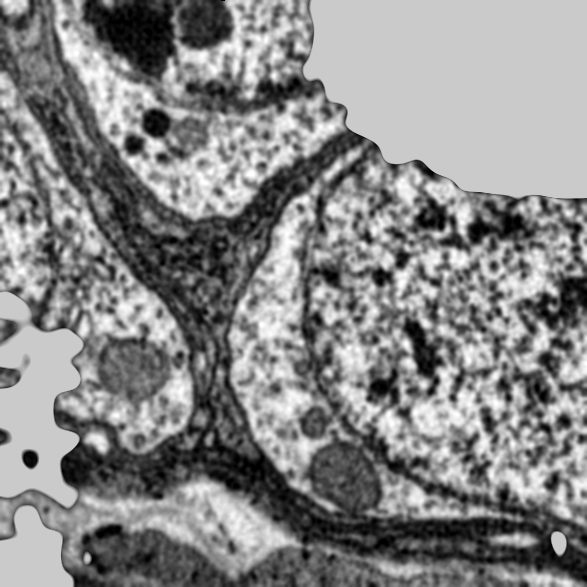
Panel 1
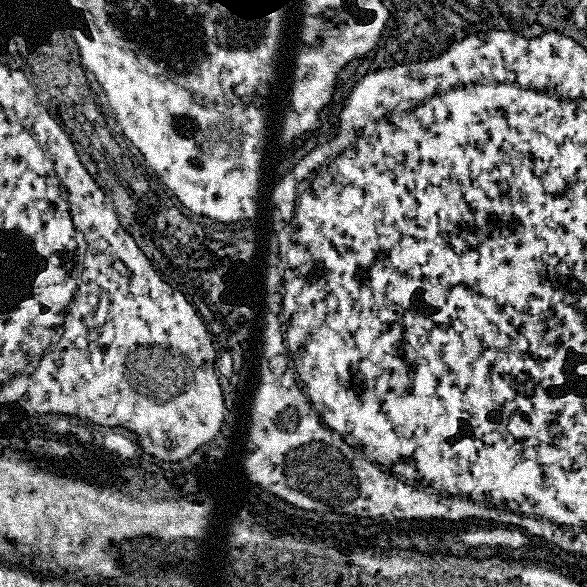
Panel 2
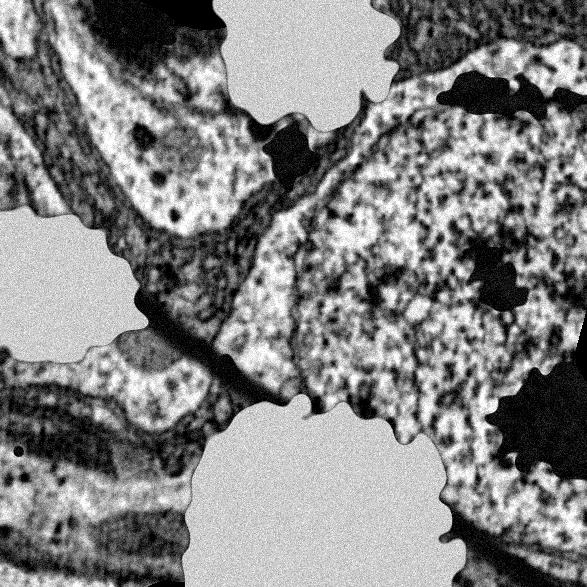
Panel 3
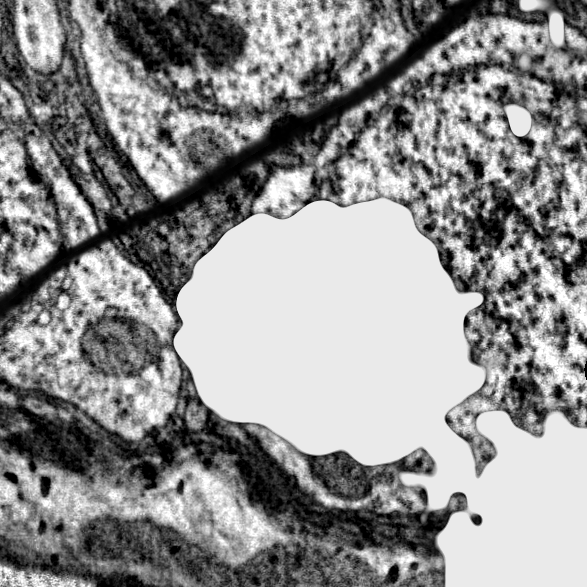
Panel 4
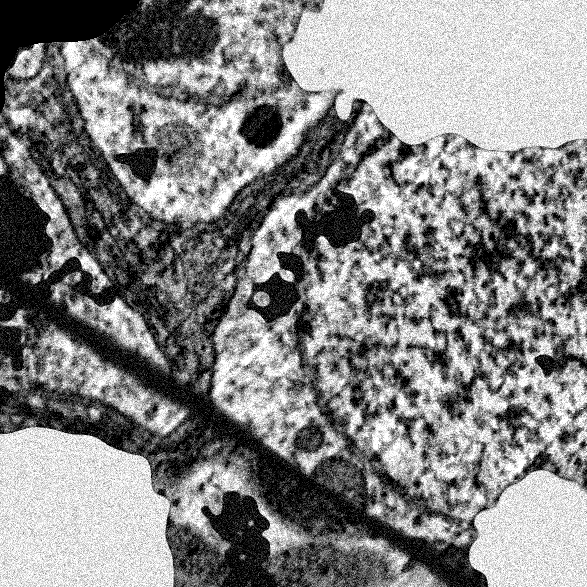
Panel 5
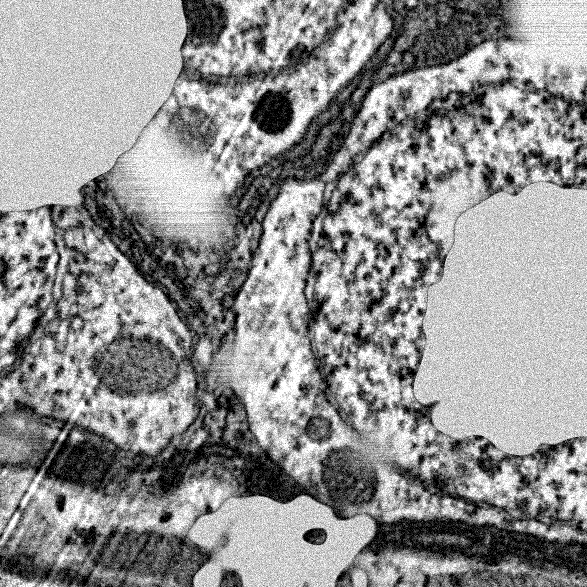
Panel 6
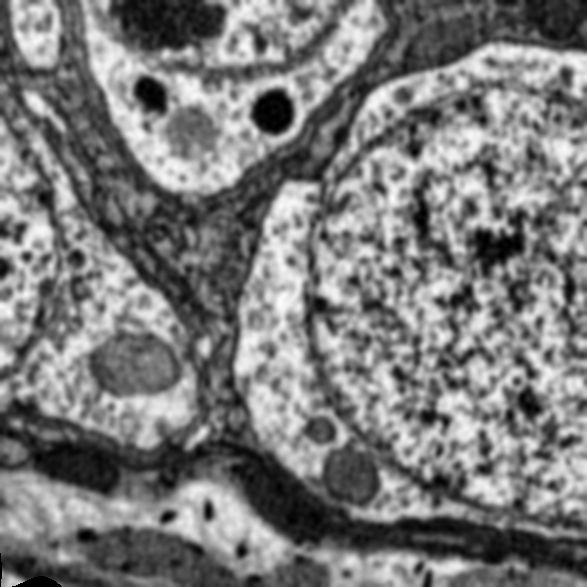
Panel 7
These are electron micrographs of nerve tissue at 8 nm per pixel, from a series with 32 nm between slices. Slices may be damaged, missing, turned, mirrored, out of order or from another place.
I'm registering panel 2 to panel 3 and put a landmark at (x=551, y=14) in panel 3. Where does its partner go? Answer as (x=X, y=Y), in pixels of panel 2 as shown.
(x=541, y=7)

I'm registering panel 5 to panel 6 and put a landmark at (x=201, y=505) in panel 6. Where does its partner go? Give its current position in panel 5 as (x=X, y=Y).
(x=211, y=492)

